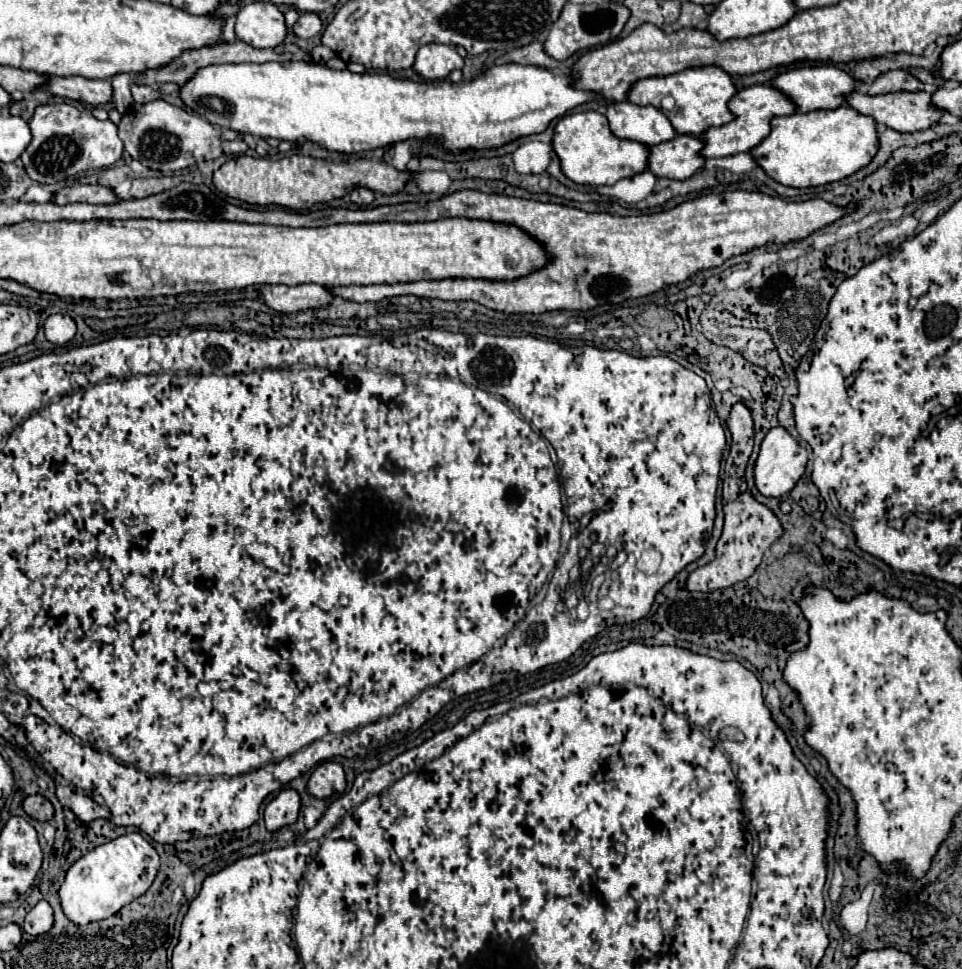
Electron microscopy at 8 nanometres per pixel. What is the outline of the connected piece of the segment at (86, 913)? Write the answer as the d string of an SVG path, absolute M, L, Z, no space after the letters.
M141 833L121 835L105 845L95 847L67 871L59 889L63 913L77 925L107 919L119 913L119 909L129 905L133 899L141 897L151 887L157 871L159 855L155 847Z

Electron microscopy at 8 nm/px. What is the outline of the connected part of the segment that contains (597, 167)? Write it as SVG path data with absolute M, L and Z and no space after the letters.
M597 111L571 113L559 119L553 135L553 149L561 159L561 171L581 185L615 185L619 179L635 177L635 173L647 171L649 147L637 141L619 139L611 133L609 121Z

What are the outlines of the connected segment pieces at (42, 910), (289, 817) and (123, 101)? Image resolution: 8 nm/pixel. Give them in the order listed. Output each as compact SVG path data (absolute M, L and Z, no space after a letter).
M39 901L25 917L23 931L29 935L47 933L53 927L53 909L47 901Z
M283 789L269 805L265 807L265 827L269 831L277 831L285 825L297 821L301 811L301 797L295 789Z
M123 73L123 75L115 75L111 85L113 85L113 105L115 109L123 115L133 107L133 97L129 91L129 83L131 83L131 75Z

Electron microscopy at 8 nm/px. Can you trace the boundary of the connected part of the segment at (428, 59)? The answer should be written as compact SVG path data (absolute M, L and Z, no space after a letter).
M423 45L413 69L425 79L445 79L453 69L463 69L463 57L451 45Z

